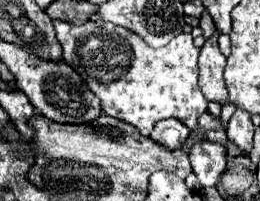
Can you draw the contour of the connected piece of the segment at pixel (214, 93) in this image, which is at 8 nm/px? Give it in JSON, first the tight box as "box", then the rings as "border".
{"box":[198,29,228,103],"border":[[[214,29],[212,37],[208,37],[204,41],[204,47],[200,49],[200,57],[198,57],[200,89],[202,89],[202,93],[208,101],[226,103],[228,101],[228,91],[226,91],[224,77],[222,77],[226,57],[218,49],[218,37],[220,37],[220,31]]]}

